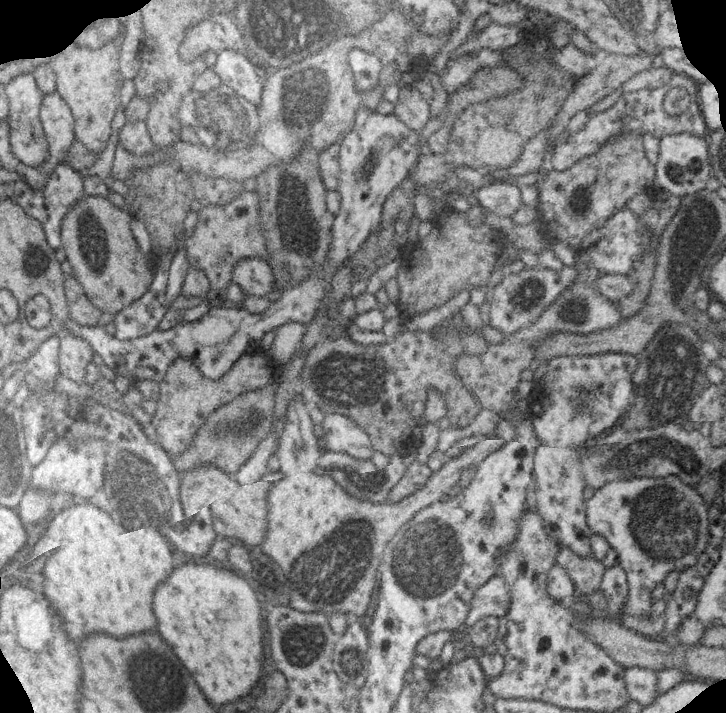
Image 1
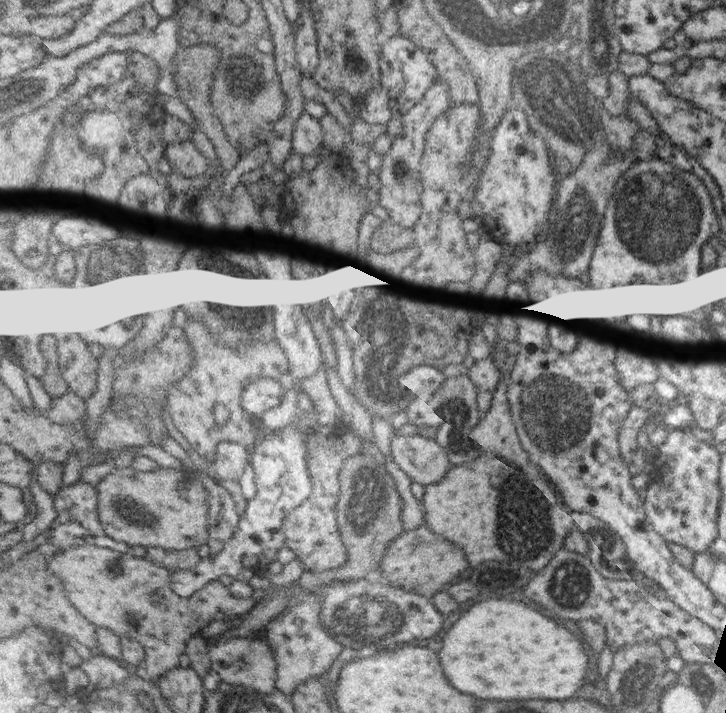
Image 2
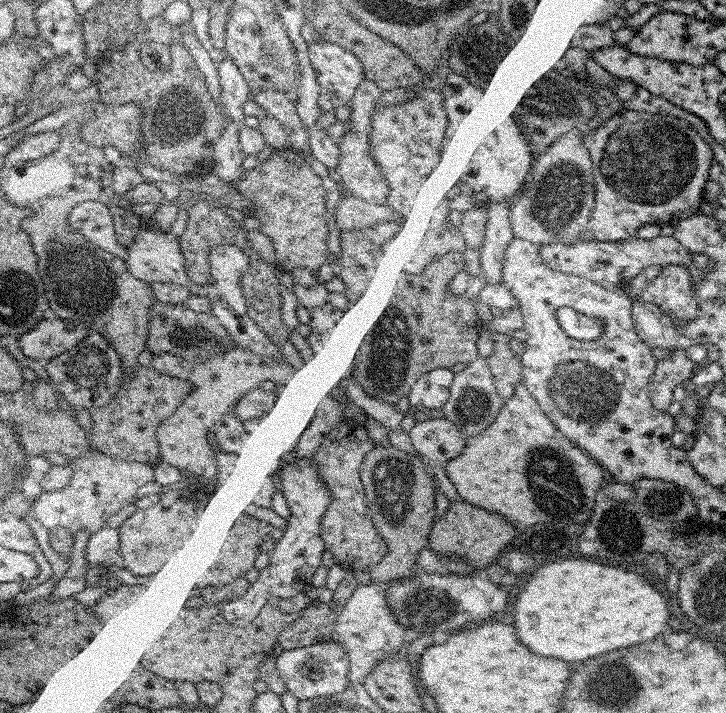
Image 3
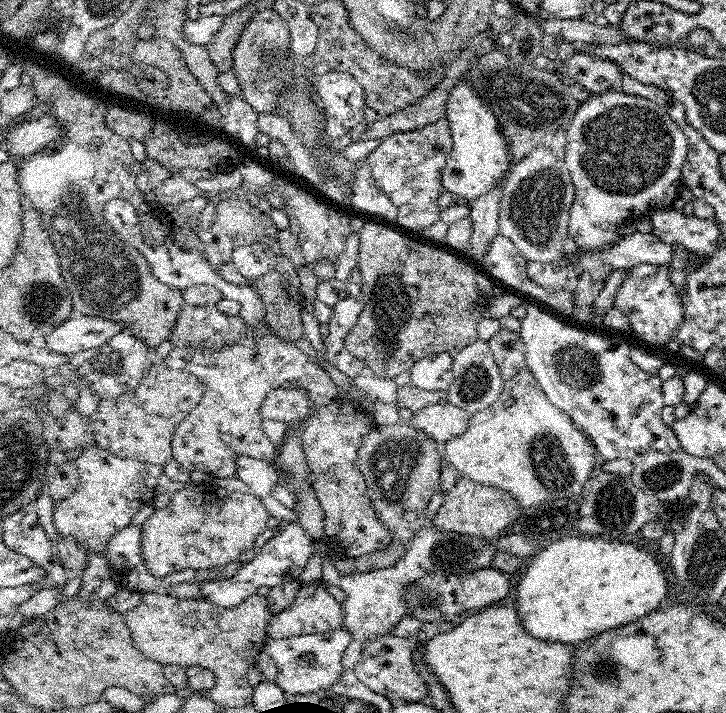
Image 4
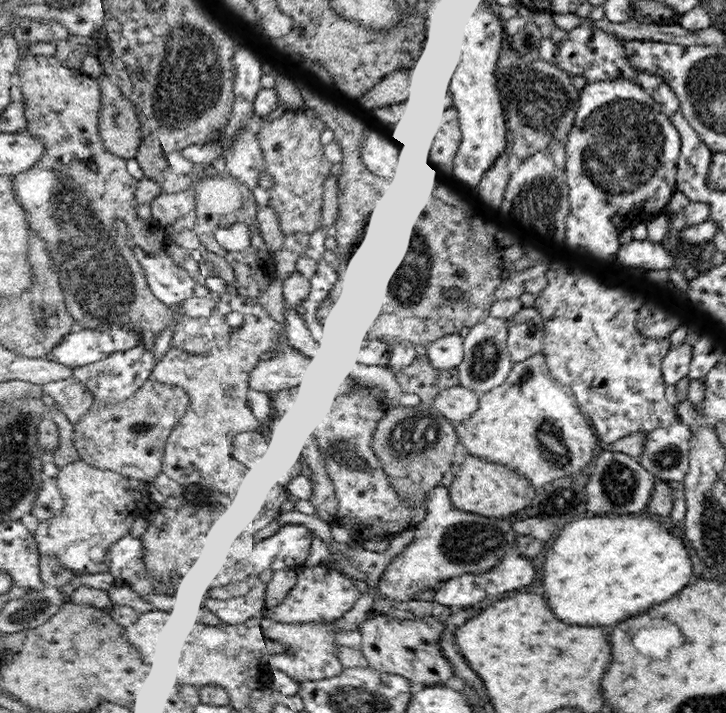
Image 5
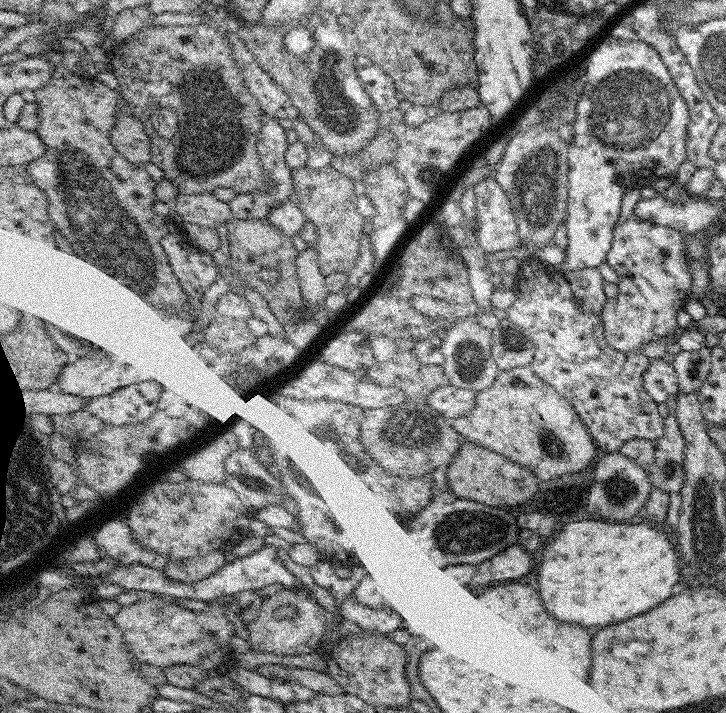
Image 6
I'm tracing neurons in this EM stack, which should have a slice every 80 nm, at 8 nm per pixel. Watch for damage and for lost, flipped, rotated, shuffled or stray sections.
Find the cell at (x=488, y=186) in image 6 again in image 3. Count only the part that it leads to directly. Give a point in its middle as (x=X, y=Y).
(x=595, y=390)

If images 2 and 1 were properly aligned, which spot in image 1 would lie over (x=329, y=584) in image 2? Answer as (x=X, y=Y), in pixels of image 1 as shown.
(x=150, y=446)

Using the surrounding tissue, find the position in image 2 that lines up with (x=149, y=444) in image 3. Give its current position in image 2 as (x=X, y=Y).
(x=156, y=403)

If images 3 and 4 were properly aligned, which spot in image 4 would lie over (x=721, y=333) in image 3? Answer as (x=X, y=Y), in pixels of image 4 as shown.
(x=695, y=338)

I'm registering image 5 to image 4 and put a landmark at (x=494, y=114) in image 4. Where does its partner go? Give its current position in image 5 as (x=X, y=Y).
(x=499, y=102)

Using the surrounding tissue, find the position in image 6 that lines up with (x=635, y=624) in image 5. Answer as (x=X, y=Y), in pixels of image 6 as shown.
(x=610, y=634)

